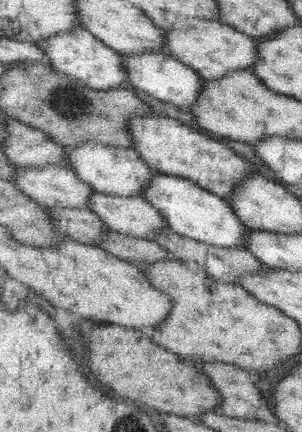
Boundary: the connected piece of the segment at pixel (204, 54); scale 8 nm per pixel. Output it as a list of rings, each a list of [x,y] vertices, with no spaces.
[[[194,18],[184,29],[170,29],[167,33],[167,51],[172,57],[193,67],[206,79],[222,79],[239,69],[250,70],[259,60],[259,43],[256,39],[242,33],[220,20]]]

